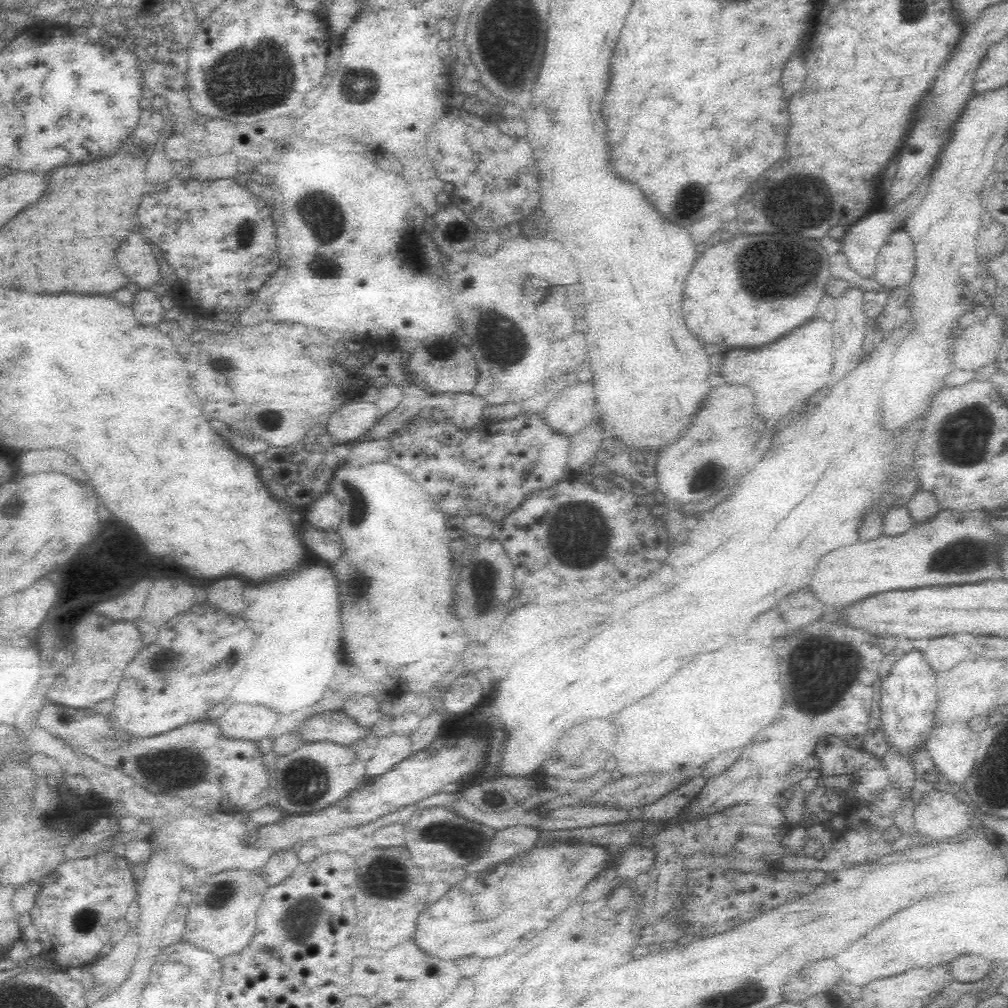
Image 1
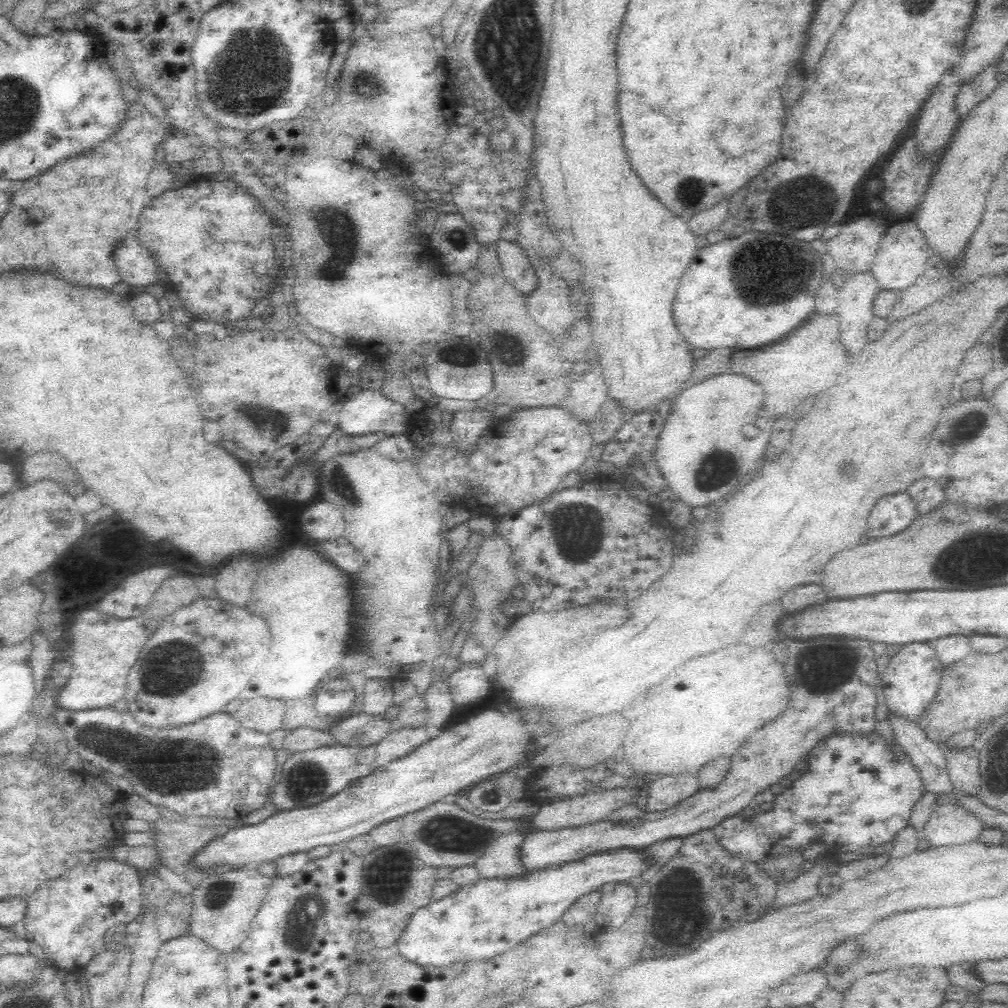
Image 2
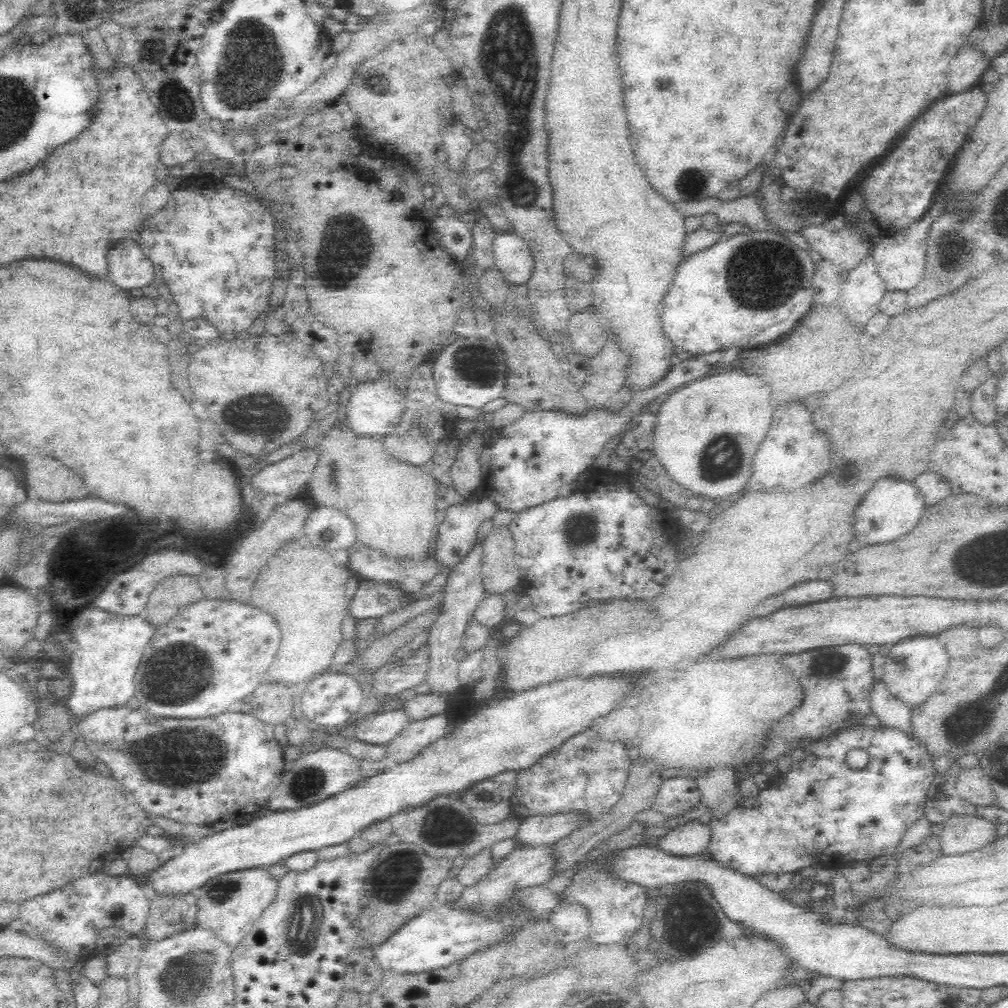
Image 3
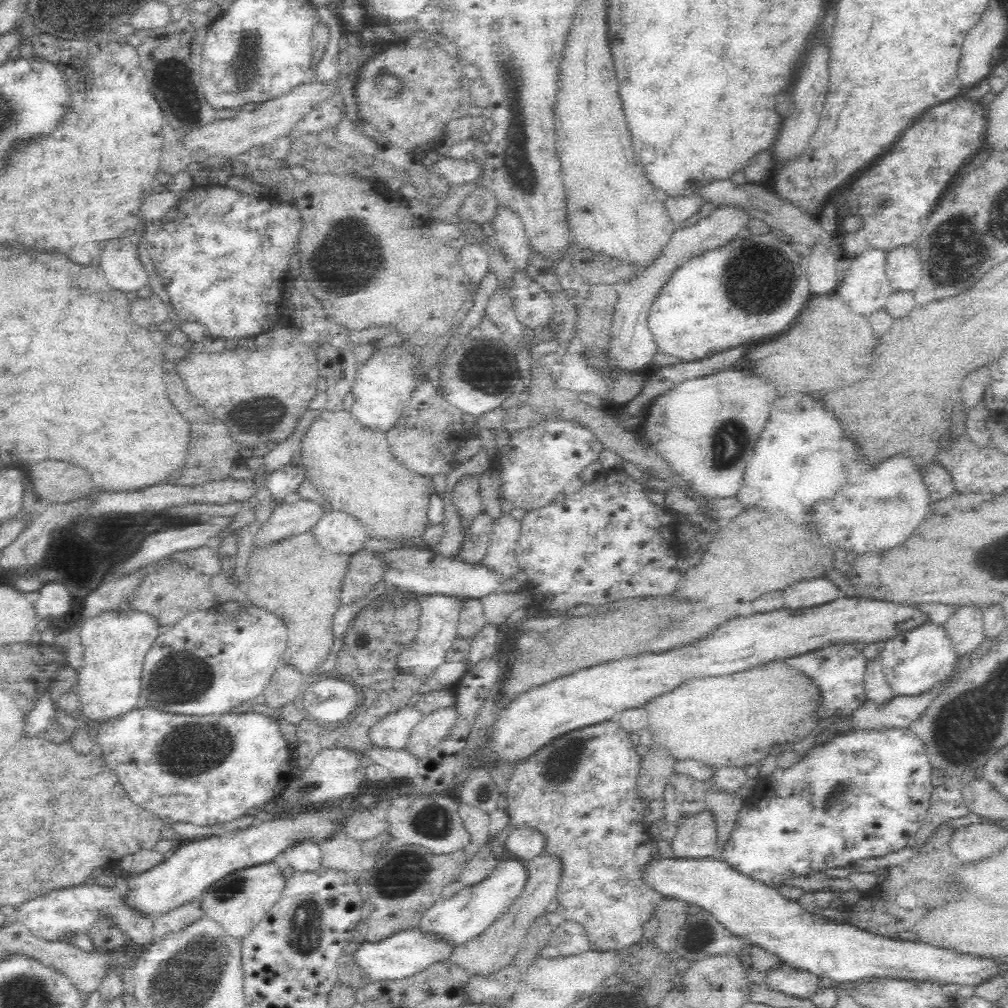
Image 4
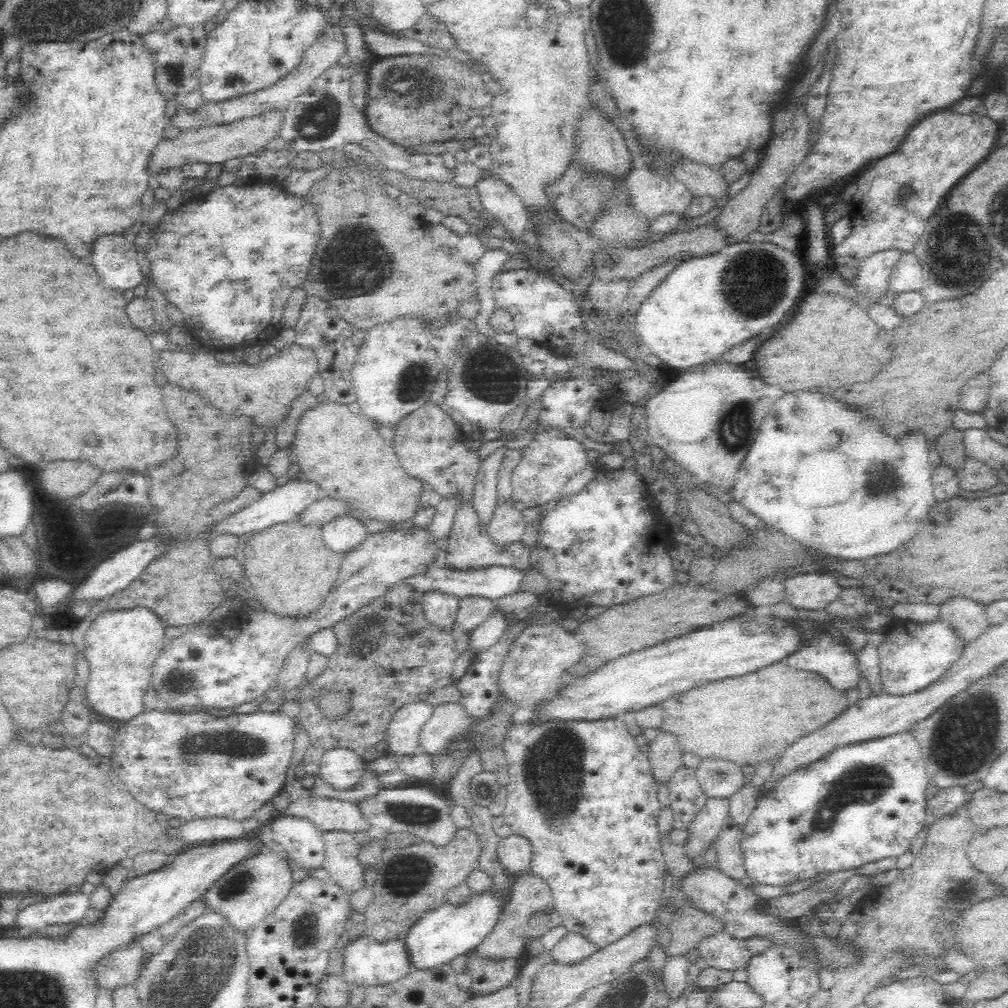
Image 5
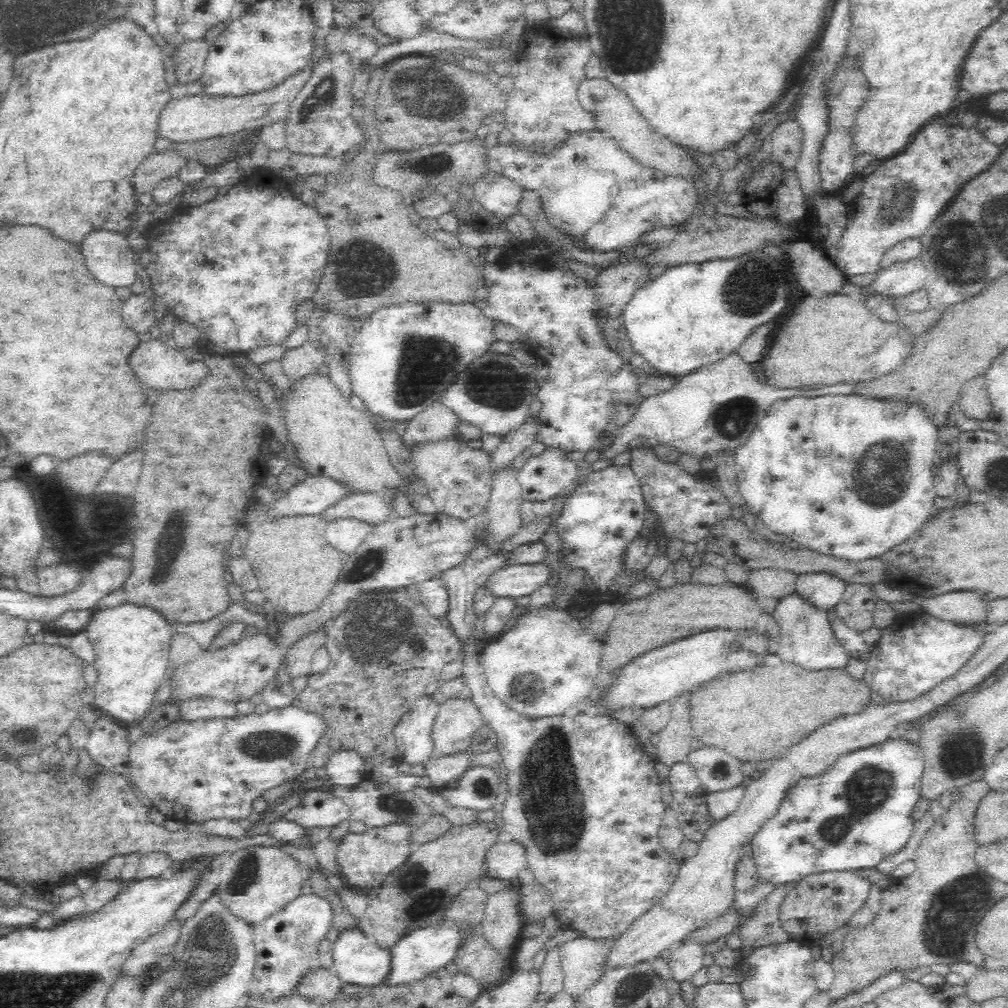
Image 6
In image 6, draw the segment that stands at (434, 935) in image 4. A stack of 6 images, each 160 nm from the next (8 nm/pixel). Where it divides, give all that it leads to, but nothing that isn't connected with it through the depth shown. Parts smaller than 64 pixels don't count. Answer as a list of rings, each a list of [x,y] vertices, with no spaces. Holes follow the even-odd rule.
[[[359,928],[347,930],[339,934],[338,940],[333,944],[333,957],[335,973],[344,984],[370,988],[384,985],[391,973],[392,951],[387,947],[380,947],[372,942]]]

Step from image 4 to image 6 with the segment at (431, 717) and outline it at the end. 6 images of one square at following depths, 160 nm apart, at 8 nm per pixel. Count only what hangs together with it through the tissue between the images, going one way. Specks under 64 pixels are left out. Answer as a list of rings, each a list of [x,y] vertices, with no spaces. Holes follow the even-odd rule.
[[[448,699],[438,709],[429,734],[432,753],[446,756],[469,751],[472,735],[485,727],[478,707],[471,699]]]

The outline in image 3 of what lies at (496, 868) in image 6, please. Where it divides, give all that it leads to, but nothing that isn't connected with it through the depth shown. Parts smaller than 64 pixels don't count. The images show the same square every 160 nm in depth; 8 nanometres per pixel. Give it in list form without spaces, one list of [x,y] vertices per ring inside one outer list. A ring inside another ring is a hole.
[[[560,810],[525,817],[516,838],[519,843],[553,844],[594,820],[590,810]]]

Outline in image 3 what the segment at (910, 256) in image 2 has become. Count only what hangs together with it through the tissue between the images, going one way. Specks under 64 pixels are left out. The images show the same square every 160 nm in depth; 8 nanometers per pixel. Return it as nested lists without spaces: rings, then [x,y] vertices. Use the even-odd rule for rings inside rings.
[[[924,216],[919,218],[918,222],[906,226],[904,230],[894,230],[892,234],[889,232],[876,238],[870,258],[874,260],[876,272],[880,274],[888,290],[910,290],[920,282],[926,270],[926,248],[928,248],[930,228],[932,228],[932,218]]]

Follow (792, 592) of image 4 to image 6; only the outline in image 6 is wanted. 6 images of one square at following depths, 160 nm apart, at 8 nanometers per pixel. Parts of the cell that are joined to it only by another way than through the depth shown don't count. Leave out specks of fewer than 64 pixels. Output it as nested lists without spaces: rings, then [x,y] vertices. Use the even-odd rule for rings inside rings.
[[[810,572],[797,576],[794,594],[828,613],[842,600],[846,586],[845,581],[829,573]]]

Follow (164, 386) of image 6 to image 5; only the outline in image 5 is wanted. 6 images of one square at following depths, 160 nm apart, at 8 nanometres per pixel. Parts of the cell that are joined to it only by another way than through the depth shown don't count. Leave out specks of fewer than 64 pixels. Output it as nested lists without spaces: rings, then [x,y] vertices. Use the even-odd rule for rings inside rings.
[[[295,342],[276,350],[272,358],[262,358],[256,364],[248,364],[244,360],[222,362],[208,354],[188,354],[178,352],[176,348],[176,352],[164,350],[162,370],[170,382],[196,392],[224,414],[248,418],[252,428],[268,430],[282,424],[292,402],[309,390],[310,381],[318,372],[318,360],[309,348]]]

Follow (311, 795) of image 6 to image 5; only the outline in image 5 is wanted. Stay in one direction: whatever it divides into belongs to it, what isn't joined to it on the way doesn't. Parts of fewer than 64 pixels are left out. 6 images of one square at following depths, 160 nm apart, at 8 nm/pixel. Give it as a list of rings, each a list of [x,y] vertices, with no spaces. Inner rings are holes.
[[[297,776],[288,778],[282,793],[287,798],[292,798],[292,804],[286,806],[284,814],[307,818],[322,832],[342,831],[356,834],[367,830],[375,833],[374,827],[366,820],[358,804],[328,797],[310,797],[306,789],[298,782]]]

